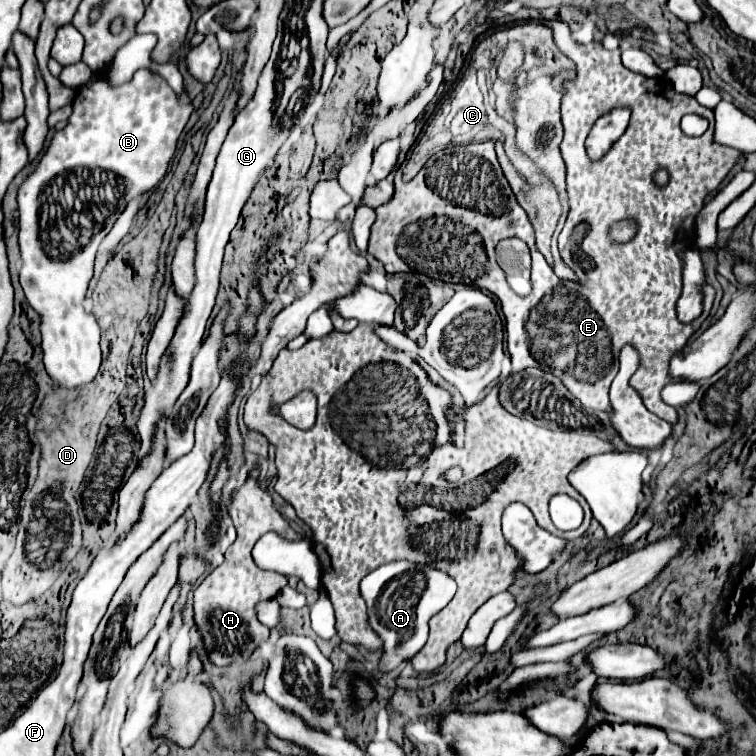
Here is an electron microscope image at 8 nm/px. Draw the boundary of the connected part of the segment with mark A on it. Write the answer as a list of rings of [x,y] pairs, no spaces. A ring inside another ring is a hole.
[[[393,560],[389,564],[379,566],[377,570],[373,570],[371,574],[367,574],[363,578],[361,592],[363,592],[363,598],[367,602],[369,626],[383,642],[381,658],[379,658],[379,672],[383,672],[383,674],[393,672],[403,662],[411,660],[425,646],[427,636],[429,636],[429,620],[431,620],[431,616],[435,612],[439,612],[447,602],[451,602],[451,598],[455,596],[455,590],[457,590],[457,584],[453,582],[453,578],[445,570],[439,570],[429,562],[417,564],[417,562],[411,562],[411,560]]]

